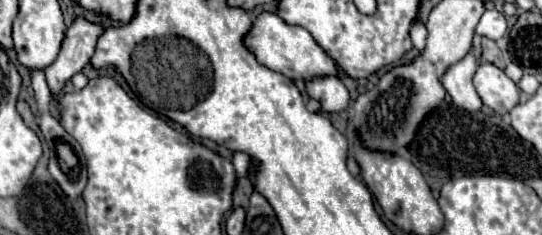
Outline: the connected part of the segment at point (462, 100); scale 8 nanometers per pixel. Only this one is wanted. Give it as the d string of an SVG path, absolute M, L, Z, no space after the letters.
M471 47L469 53L461 61L447 67L445 75L441 75L441 85L451 95L453 103L459 105L461 109L471 111L471 113L479 111L483 105L481 97L477 95L477 91L473 87L475 71L477 71L477 59L475 59L473 47Z

